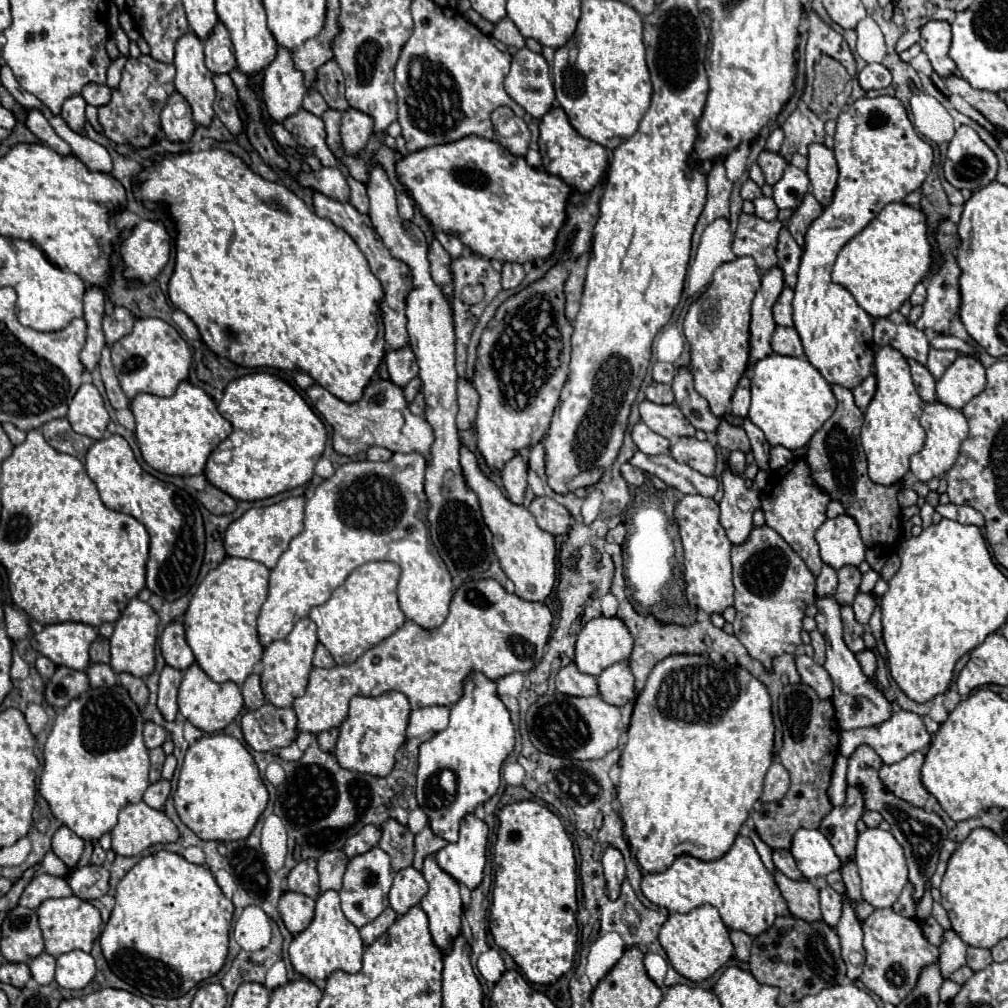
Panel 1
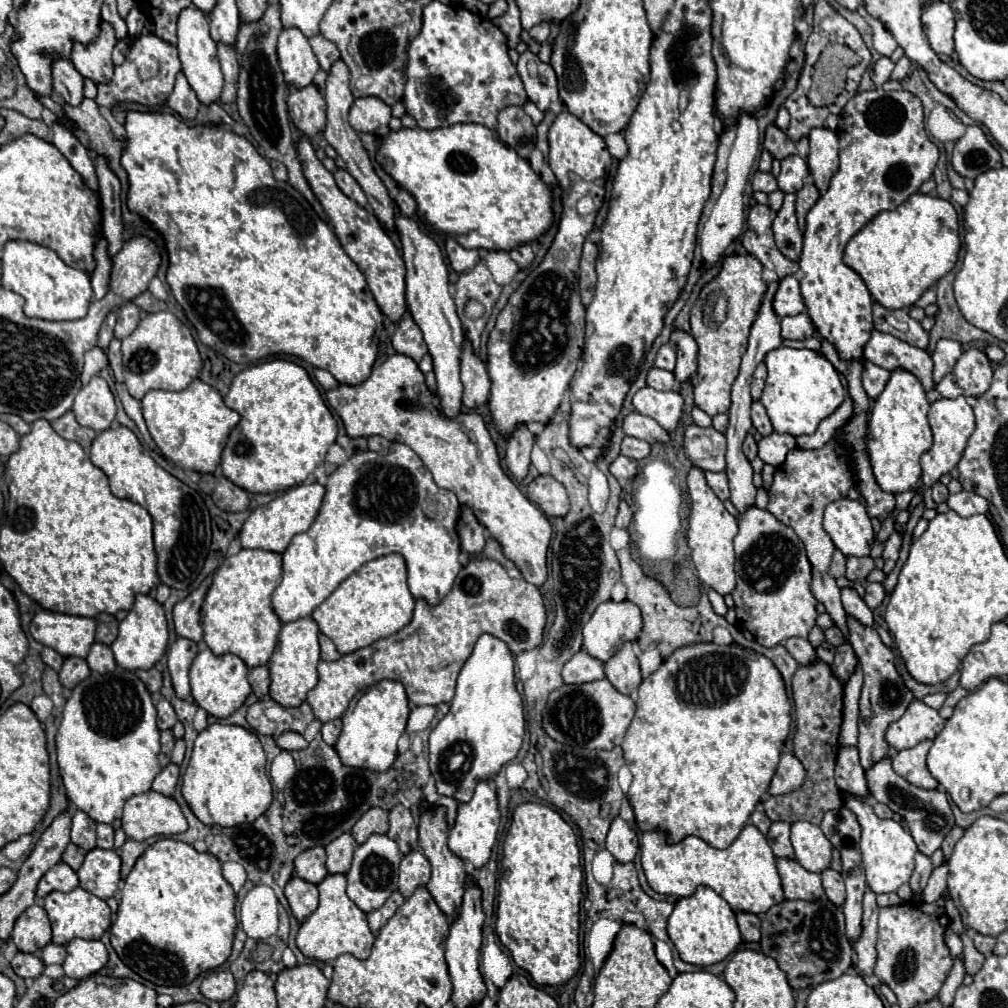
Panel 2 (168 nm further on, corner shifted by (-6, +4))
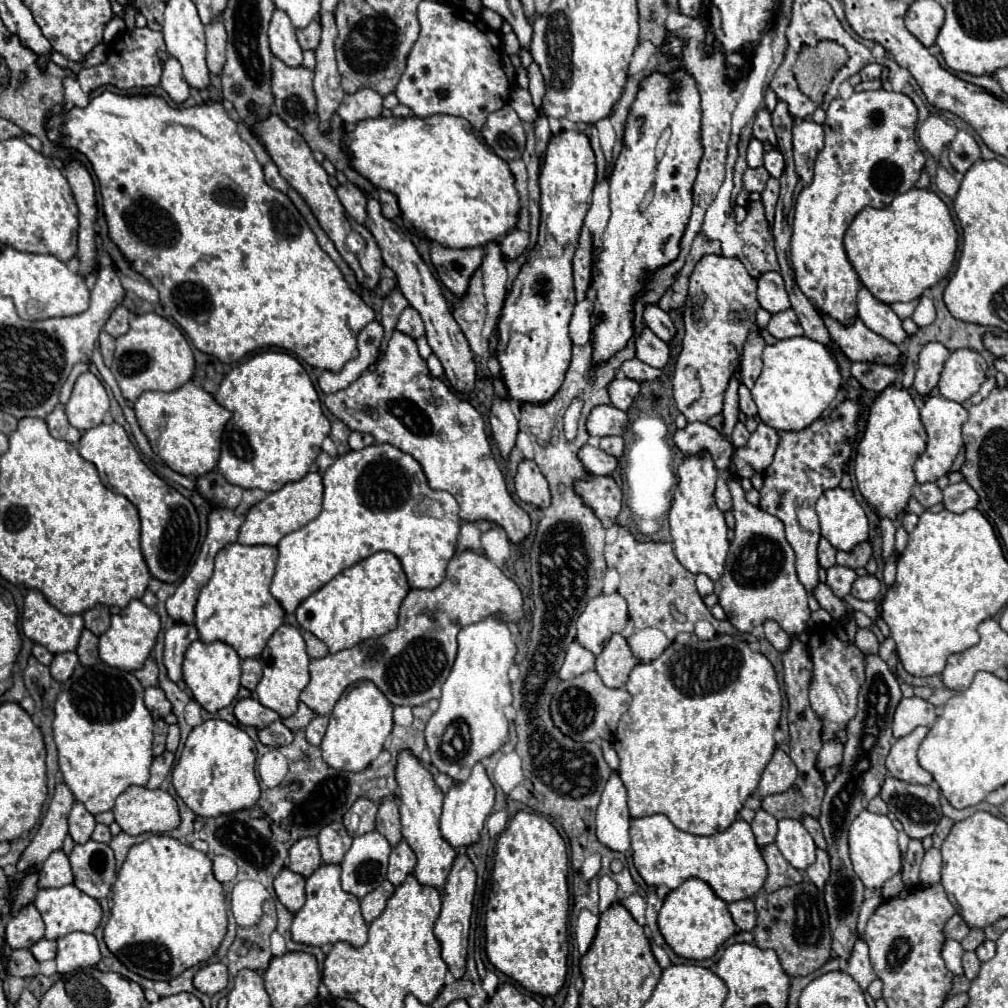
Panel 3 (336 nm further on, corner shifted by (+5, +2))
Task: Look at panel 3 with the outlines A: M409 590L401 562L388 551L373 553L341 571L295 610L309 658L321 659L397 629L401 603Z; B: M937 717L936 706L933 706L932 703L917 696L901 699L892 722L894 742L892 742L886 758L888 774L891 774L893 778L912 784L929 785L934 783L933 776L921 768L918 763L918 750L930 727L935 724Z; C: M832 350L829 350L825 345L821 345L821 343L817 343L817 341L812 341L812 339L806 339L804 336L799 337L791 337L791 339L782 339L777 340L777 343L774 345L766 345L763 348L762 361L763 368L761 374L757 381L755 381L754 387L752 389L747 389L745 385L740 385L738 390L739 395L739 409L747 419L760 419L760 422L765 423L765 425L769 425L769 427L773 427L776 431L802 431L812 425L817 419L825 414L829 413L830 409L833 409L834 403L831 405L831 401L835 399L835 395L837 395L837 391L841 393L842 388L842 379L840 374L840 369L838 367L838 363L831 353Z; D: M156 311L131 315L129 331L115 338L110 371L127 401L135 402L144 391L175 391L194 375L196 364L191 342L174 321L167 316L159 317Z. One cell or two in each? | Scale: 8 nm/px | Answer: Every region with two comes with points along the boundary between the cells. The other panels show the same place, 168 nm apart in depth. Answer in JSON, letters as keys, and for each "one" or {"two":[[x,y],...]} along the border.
{"A":{"two":[[302,630],[312,632],[327,647],[329,653]]},"B":{"two":[[929,728],[923,725],[917,726],[907,734],[894,740]]},"C":{"two":[[750,390],[754,404],[758,417]]},"D":"one"}

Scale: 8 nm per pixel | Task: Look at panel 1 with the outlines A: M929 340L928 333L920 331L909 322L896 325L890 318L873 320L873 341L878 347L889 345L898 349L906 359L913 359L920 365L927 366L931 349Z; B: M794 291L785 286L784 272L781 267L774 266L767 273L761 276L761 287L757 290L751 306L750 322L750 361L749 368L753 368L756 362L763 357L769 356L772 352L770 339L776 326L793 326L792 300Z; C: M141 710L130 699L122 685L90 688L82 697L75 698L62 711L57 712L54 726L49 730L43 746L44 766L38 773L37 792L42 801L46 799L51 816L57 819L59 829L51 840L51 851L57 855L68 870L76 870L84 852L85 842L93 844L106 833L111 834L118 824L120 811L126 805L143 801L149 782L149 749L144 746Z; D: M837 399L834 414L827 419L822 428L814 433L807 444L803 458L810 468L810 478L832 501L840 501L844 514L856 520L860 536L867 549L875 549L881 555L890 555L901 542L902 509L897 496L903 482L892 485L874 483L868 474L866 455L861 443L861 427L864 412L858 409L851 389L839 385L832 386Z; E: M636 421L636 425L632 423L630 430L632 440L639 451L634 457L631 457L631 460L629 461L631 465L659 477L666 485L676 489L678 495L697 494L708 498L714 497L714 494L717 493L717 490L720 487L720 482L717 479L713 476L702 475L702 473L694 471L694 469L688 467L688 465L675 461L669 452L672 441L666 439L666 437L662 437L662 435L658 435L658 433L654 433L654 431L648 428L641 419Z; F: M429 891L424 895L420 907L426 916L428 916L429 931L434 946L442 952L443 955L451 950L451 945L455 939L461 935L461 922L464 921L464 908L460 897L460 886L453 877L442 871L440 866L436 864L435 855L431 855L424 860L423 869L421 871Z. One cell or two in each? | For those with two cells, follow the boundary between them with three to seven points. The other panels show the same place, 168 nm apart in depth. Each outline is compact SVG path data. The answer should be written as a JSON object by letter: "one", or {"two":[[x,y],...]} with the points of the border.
{"A":"one","B":{"two":[[784,285],[772,308],[773,320],[777,325]]},"C":{"two":[[59,825],[67,826],[85,841]]},"D":"one","E":{"two":[[639,450],[646,454],[668,452]]},"F":"one"}

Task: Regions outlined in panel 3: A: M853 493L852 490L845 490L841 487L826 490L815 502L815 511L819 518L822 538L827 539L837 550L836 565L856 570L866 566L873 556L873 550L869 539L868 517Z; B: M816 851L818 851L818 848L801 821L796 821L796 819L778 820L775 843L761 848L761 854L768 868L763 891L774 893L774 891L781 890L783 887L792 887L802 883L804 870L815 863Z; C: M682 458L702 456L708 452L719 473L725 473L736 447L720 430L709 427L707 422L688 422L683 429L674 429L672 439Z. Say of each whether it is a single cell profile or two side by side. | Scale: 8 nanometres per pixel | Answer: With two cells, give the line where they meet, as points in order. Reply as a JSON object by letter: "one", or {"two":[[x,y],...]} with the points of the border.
{"A":{"two":[[869,540],[857,544],[849,552],[837,550]]},"B":{"two":[[774,843],[780,853],[802,873]]},"C":"one"}

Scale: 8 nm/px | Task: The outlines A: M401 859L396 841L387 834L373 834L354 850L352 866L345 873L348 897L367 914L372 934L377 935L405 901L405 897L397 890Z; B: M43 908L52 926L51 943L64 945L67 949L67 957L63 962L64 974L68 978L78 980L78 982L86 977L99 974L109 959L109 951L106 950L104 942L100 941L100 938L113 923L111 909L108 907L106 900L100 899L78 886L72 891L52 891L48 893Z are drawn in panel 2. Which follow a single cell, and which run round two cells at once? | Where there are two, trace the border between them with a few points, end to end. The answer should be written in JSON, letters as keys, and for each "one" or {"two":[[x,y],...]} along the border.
{"A":{"two":[[396,890],[381,905],[367,914]]},"B":{"two":[[99,940],[97,938],[76,937],[64,945]]}}

